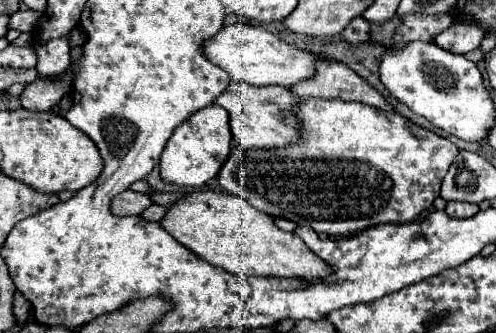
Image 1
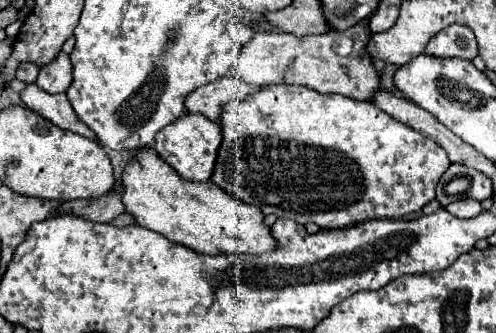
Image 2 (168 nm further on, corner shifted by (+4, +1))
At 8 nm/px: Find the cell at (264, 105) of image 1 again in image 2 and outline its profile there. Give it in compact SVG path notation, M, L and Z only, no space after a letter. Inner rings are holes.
M223 76L221 80L215 80L213 84L205 84L197 88L197 92L189 94L189 100L185 100L187 112L203 114L213 122L221 120L223 108L237 98L247 98L255 94L259 88L245 84L243 80L235 76Z

